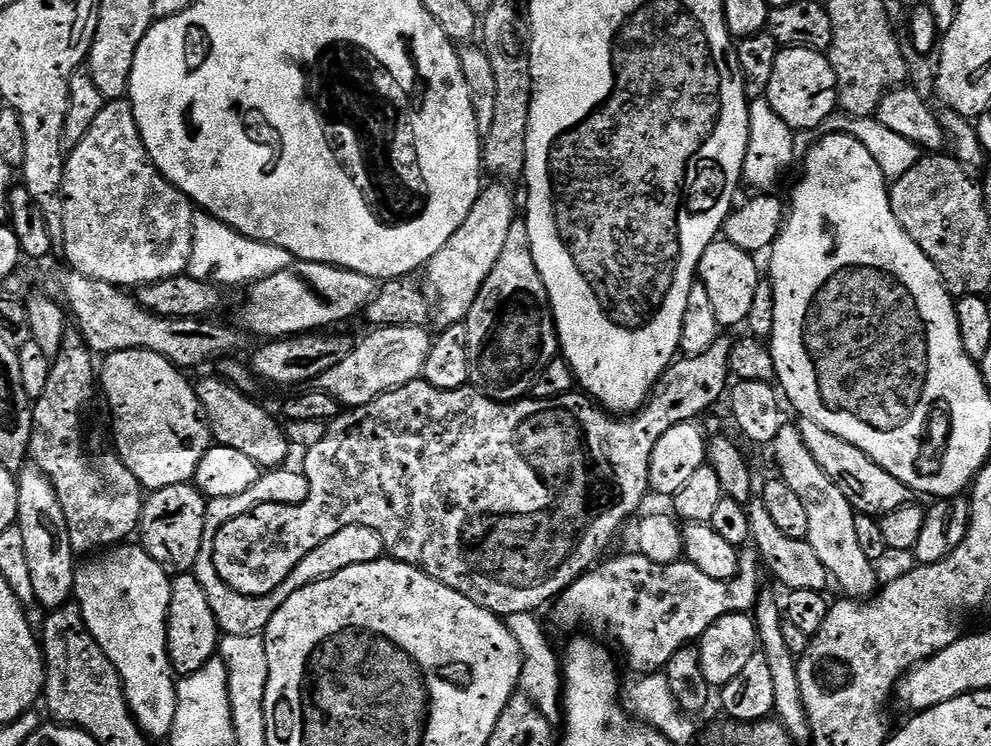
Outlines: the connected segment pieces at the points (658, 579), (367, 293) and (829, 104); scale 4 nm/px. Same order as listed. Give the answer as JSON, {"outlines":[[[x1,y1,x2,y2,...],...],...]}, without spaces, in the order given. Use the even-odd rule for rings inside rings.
{"outlines":[[[746,551,740,552,740,571,732,580,710,578,687,562,655,564,639,554,605,559,556,597,551,605,552,624,560,632,572,632,568,634,592,627,593,637,613,640,620,647,636,674,659,673,678,650,699,641,718,618,755,609,762,591,762,564,755,551]],[[309,260,294,262,286,270,278,270,278,274,270,274,270,278,262,278,247,289,248,301,240,312,243,331,264,336,260,338,283,338,328,330,331,324,342,323,355,312,363,313,377,287,377,281,366,274]],[[784,50,780,53,780,60,774,62,774,78,768,87,766,97,768,105,793,130,816,130,824,125,829,115,837,111,836,79,834,70,828,67,827,59,822,58,819,52,806,52,803,50]]]}

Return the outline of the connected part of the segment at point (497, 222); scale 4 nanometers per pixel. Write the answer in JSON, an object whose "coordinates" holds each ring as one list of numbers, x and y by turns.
{"coordinates":[[504,182,485,185,466,221,450,236,442,250,438,250,438,254,428,260,426,284,434,293,438,305,434,320,440,326,467,321,470,306,474,306,474,298,478,298,478,290,482,290,486,278,490,278,490,270,494,270,494,262,498,262,498,257,502,255,503,243,518,216,516,200,509,188,511,187]]}

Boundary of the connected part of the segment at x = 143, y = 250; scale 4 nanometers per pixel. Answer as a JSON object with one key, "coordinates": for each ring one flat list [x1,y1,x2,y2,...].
{"coordinates":[[127,98,107,101,102,114,98,114,98,118,94,118,94,126,90,126,86,138,82,138,82,142,78,142,78,146,67,153,64,162,64,185,60,192,64,196,64,221,66,222,62,256,63,259,68,259,69,265,67,267,71,271,82,274,86,278,94,278,98,282,117,285,125,290,131,289,131,284,133,286,153,284,159,280,187,273,192,239,194,238,194,205,186,193,178,191,154,166,154,162,142,142,142,134,138,130,138,122,134,118,132,104]]}

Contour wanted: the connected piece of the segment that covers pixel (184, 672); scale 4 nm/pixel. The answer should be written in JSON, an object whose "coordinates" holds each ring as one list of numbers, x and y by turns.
{"coordinates":[[176,574,171,577,170,606,168,607,168,657,177,677,193,676,216,655,222,633,210,610,210,598,202,590,202,582,194,574]]}

